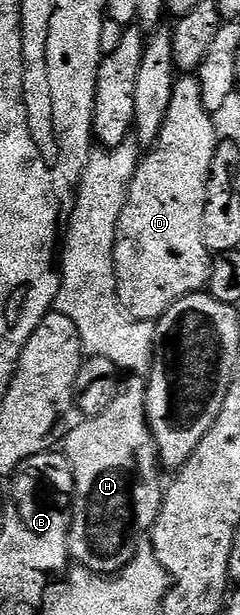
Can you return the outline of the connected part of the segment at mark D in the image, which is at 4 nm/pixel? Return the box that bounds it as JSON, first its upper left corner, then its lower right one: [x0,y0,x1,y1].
[115,77,221,323]

